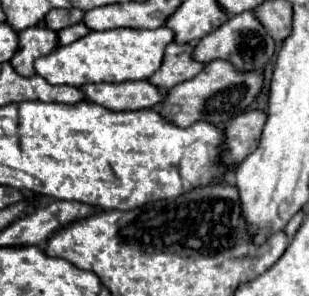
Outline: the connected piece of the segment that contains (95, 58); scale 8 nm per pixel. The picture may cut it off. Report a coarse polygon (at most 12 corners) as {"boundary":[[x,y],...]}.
{"boundary":[[90,31],[36,59],[50,85],[148,79],[174,33]]}

